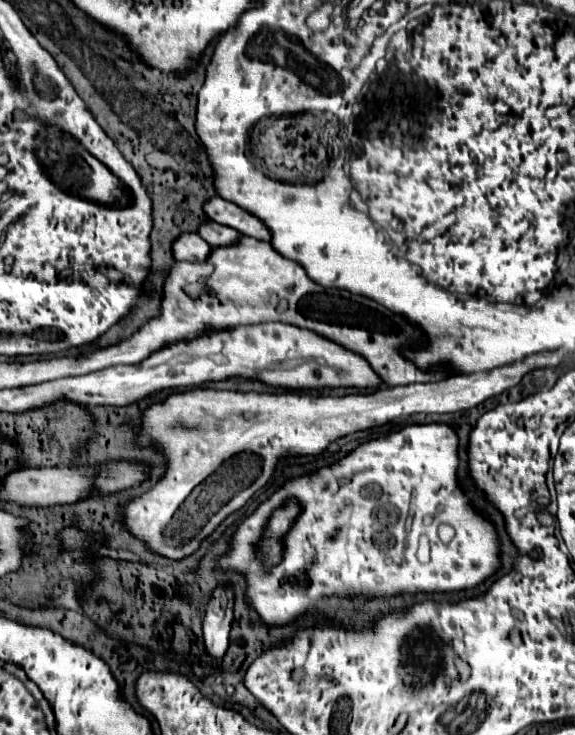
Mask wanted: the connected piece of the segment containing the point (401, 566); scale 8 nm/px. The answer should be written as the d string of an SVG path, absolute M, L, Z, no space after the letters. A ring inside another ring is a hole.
M413 424L387 438L359 446L343 462L323 468L315 476L287 482L239 526L223 566L245 572L249 604L265 624L285 624L295 620L301 612L311 610L323 596L361 594L363 600L367 600L403 592L453 592L479 586L499 568L499 542L493 524L483 520L483 516L469 506L461 488L457 488L457 434L445 424ZM291 498L297 500L301 512L283 538L281 562L277 566L267 566L257 558L257 546L275 508L281 508ZM441 524L451 524L455 528L451 542L441 542L437 534ZM421 534L427 534L431 540L431 560L427 564L417 560Z

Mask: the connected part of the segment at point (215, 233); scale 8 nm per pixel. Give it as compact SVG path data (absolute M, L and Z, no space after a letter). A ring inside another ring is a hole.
M211 220L203 222L197 230L197 234L209 244L209 246L227 246L227 244L233 244L237 238L239 238L239 232L227 228L227 226L221 226L221 224L215 224Z

